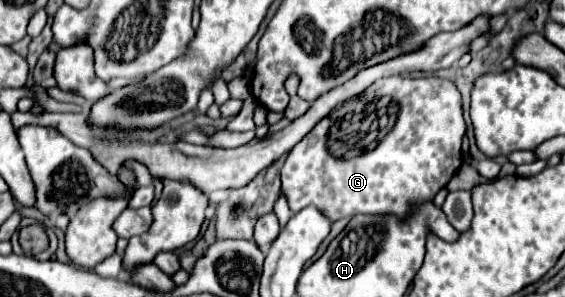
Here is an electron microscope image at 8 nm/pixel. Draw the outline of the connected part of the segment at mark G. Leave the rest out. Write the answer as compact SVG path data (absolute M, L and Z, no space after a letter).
M388 77L384 95L390 95L392 101L400 105L400 113L396 125L392 127L392 133L388 133L384 141L376 145L376 149L364 153L364 157L354 157L348 161L332 157L328 149L328 129L332 127L332 117L324 117L312 129L312 133L308 133L288 153L280 177L282 177L282 193L292 213L298 213L308 205L316 205L330 221L354 215L394 215L402 221L414 215L414 211L418 209L414 205L432 201L434 195L448 185L452 175L464 163L462 139L466 135L466 125L462 117L462 103L458 89L448 79L438 79L438 77L418 77L418 79Z

